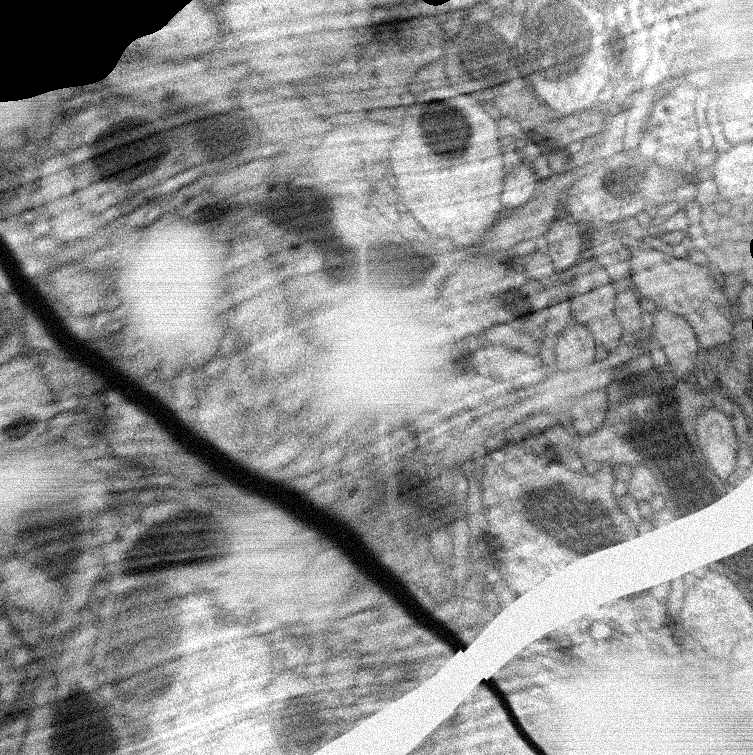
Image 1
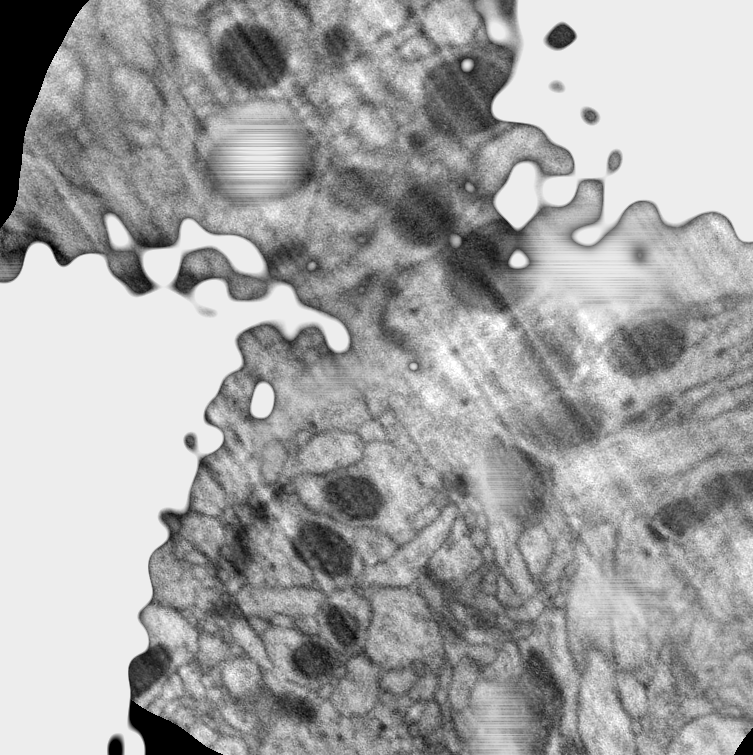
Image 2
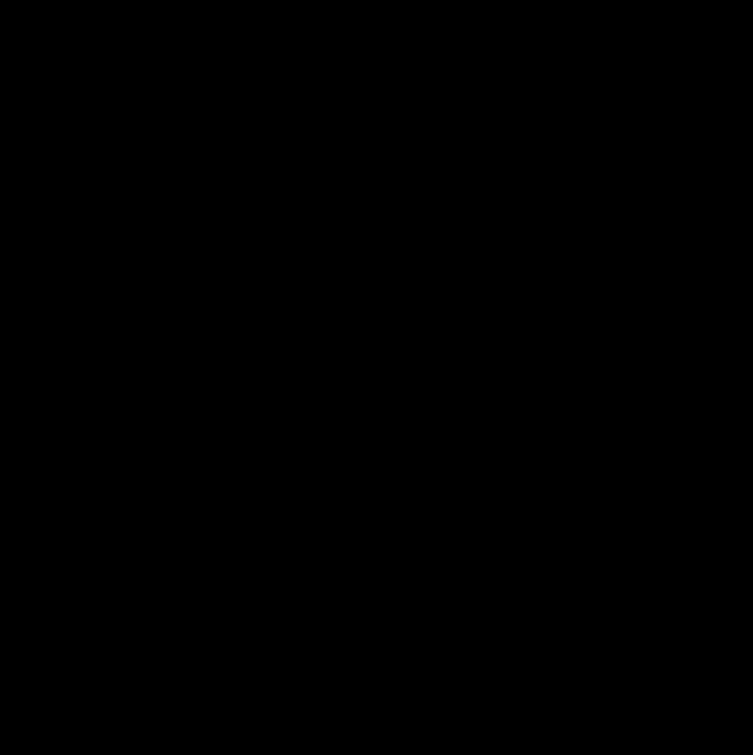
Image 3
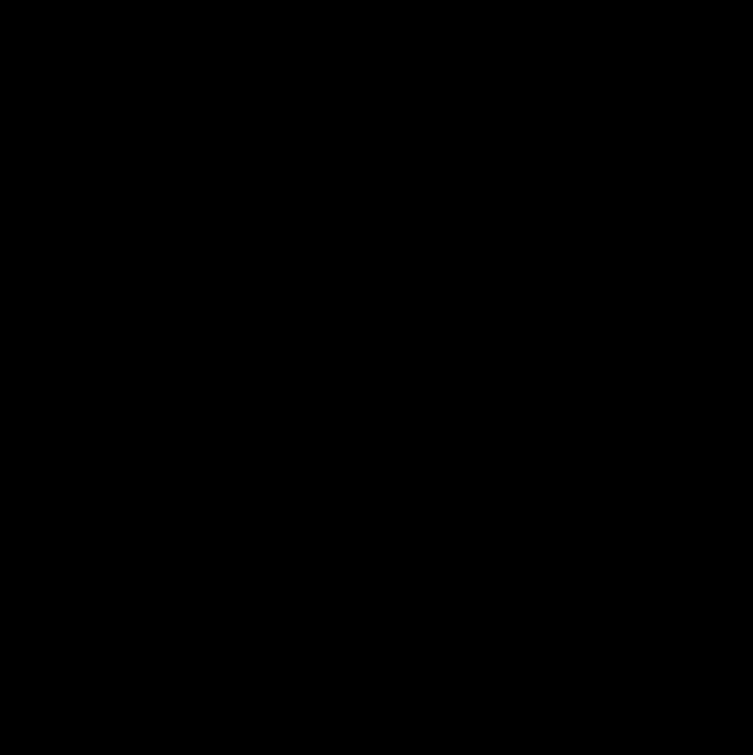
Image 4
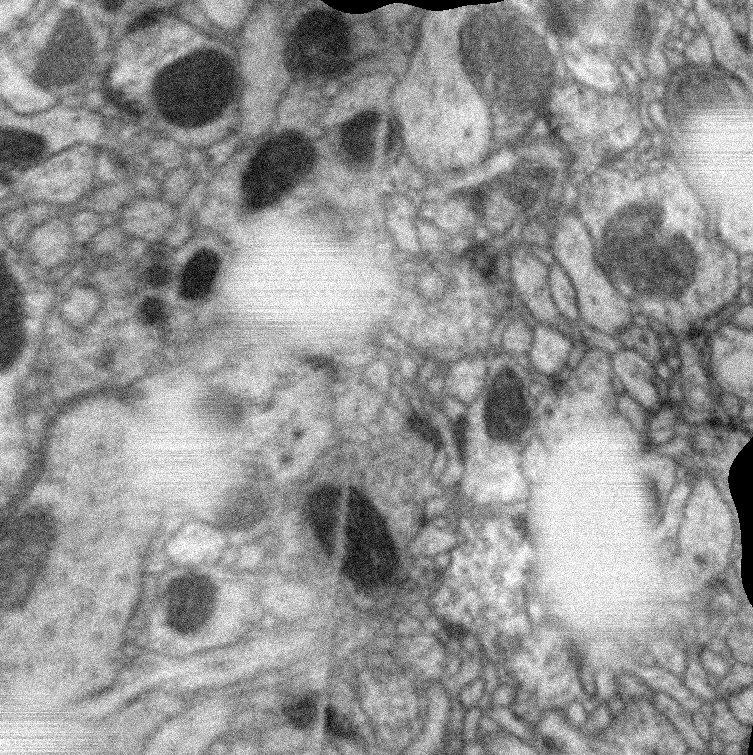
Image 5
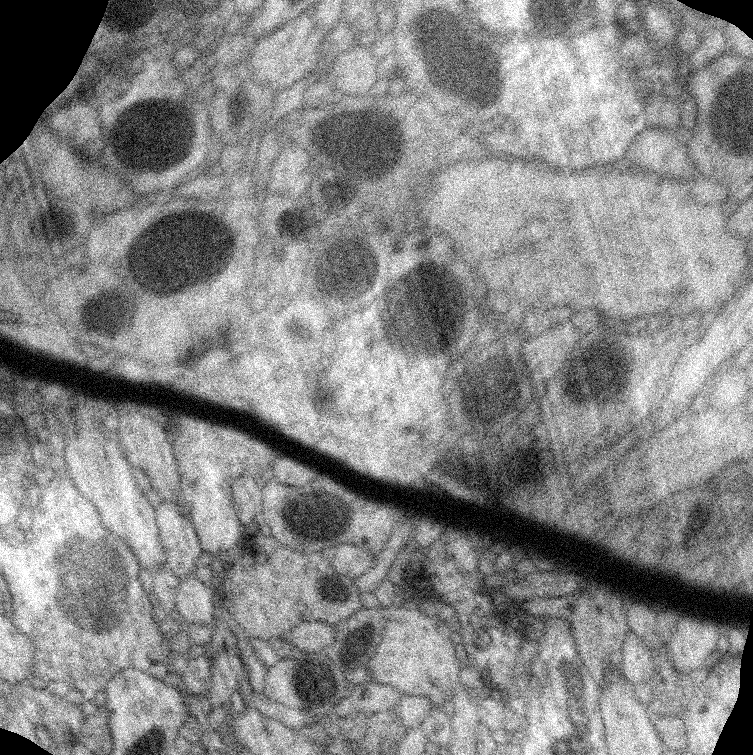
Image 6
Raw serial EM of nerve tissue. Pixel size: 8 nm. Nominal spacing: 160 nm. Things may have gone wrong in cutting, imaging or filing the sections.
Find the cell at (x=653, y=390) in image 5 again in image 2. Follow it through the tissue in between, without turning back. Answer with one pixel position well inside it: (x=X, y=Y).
(x=206, y=535)

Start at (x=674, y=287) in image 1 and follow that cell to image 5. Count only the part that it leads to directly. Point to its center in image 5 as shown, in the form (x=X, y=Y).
(x=602, y=306)

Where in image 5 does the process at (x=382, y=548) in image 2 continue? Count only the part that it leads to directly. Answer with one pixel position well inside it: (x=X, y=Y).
(x=536, y=459)

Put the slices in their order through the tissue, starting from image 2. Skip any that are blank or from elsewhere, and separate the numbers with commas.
2, 6, 5, 1

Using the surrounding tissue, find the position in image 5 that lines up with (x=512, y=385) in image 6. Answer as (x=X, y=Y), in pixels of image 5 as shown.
(x=236, y=522)

